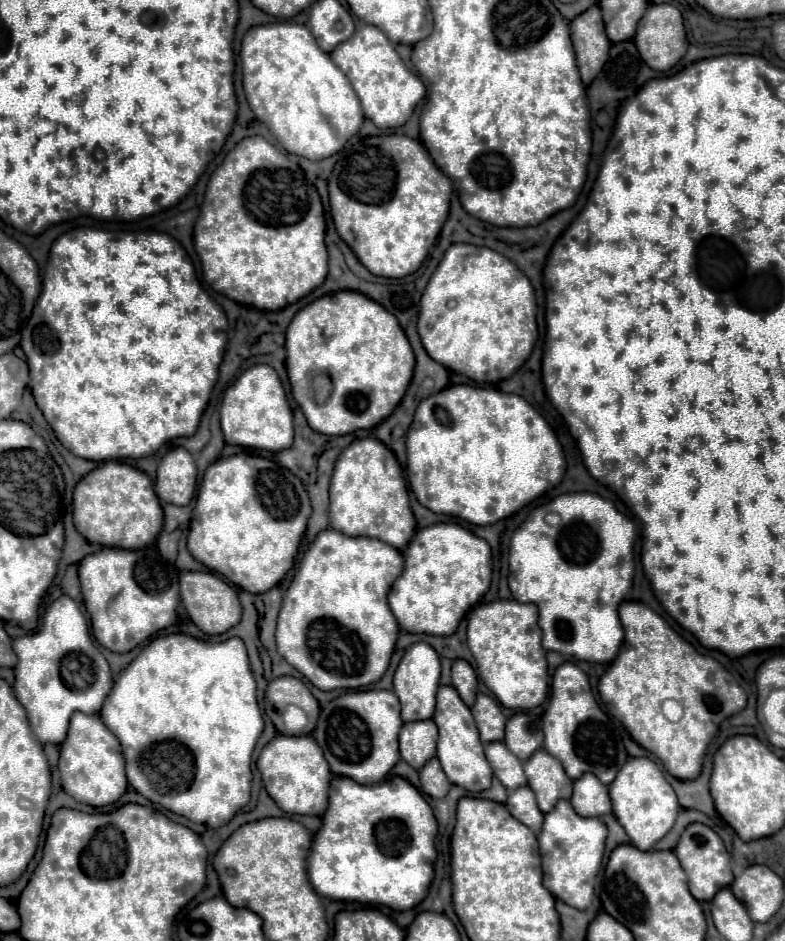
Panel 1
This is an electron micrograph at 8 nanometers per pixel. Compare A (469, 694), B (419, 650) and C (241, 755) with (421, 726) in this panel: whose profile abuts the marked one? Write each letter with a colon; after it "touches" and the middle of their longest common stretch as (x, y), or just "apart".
A: apart
B: touches (418, 719)
C: apart

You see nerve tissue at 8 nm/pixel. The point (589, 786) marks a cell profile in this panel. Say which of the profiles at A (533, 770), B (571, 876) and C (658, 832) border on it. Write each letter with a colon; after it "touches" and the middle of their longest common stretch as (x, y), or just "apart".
A: touches (572, 790)
B: touches (581, 814)
C: touches (609, 799)

